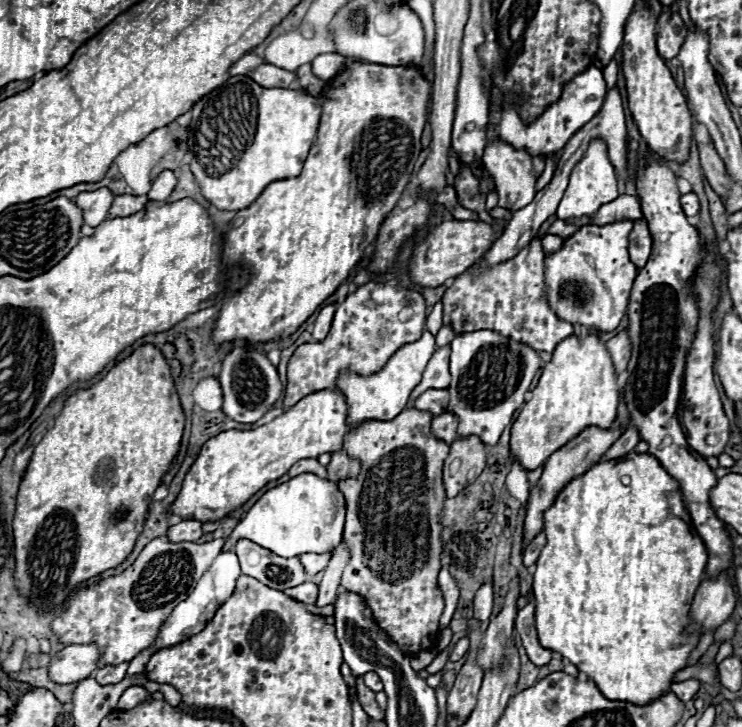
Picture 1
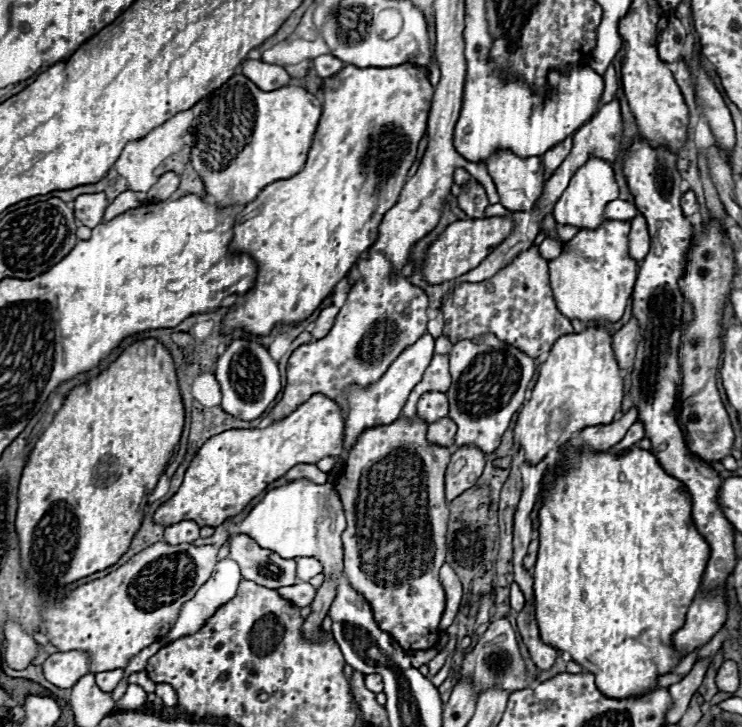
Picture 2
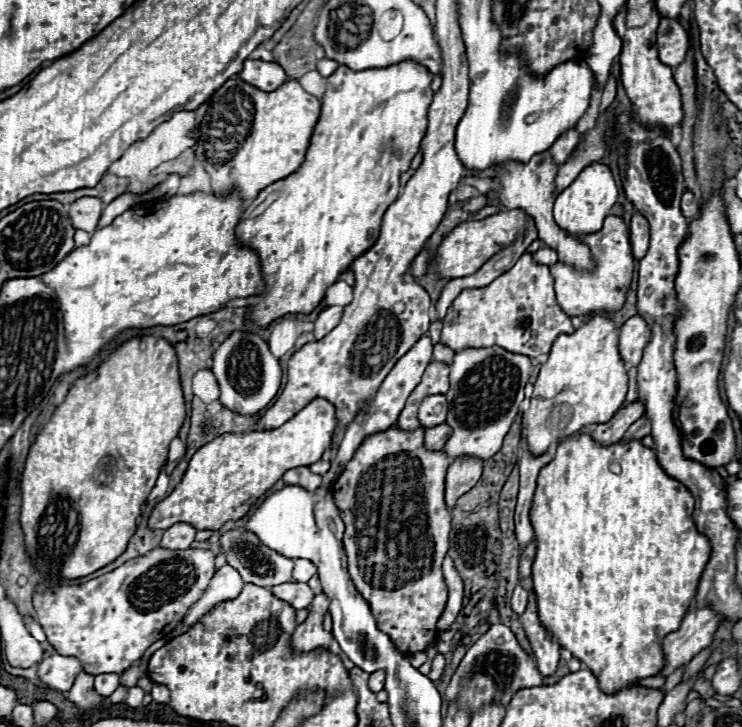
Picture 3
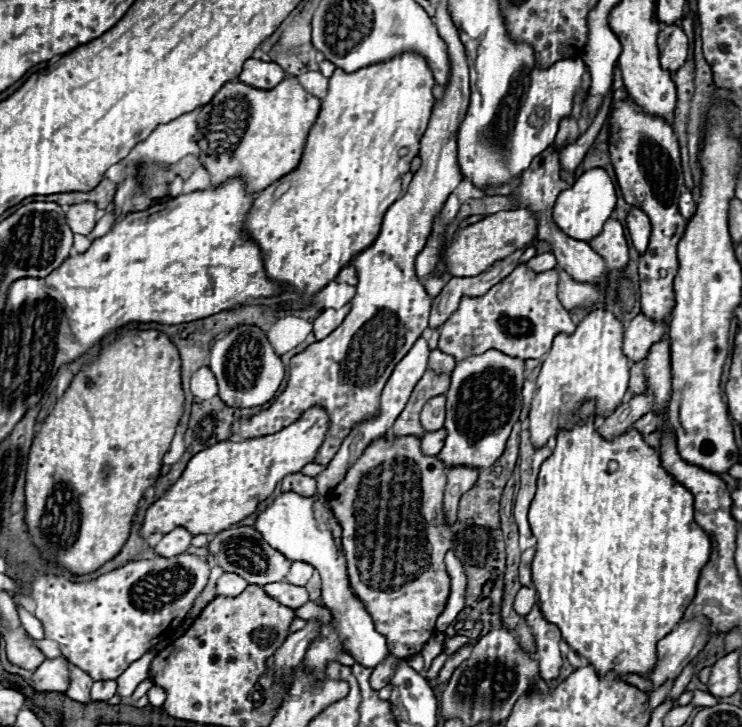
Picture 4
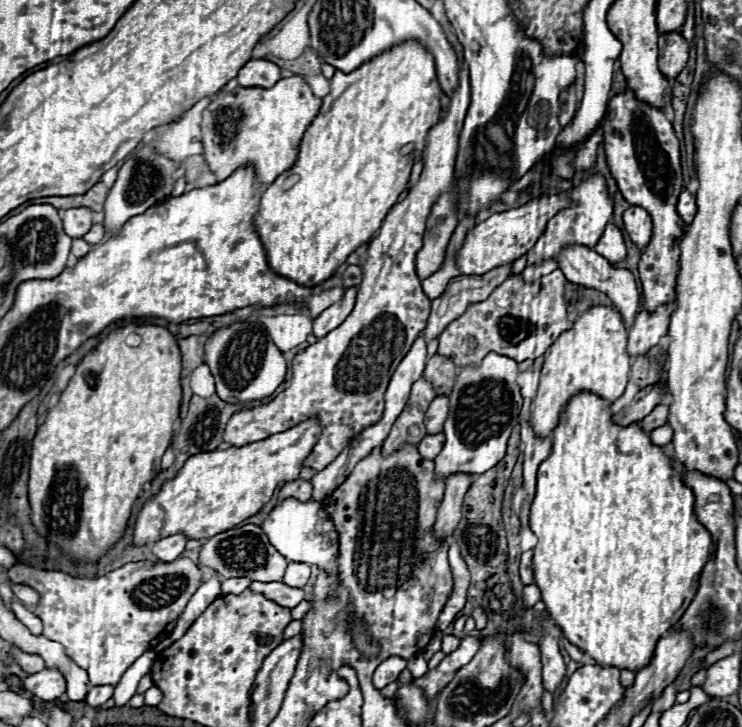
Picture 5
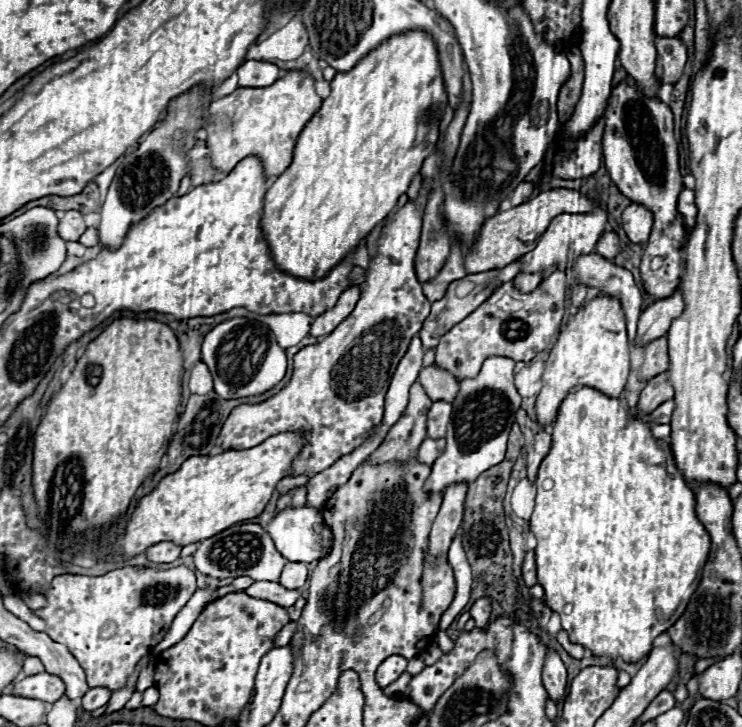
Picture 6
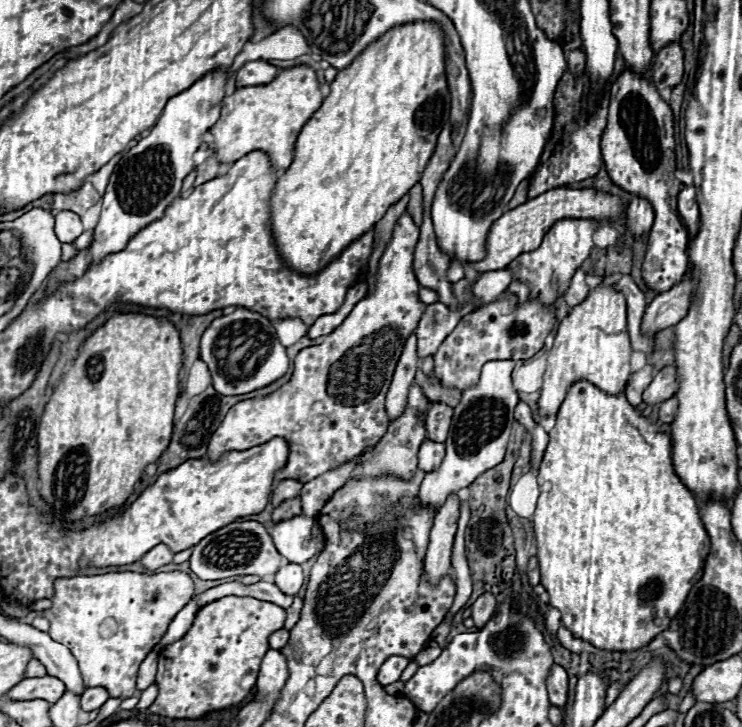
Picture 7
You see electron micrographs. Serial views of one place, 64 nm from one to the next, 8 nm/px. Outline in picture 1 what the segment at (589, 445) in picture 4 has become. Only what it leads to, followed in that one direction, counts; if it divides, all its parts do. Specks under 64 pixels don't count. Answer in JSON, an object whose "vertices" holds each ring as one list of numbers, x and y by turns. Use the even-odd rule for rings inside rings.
{"vertices":[[630,452,624,458,620,458,616,464,614,464,614,460,592,464,582,476,572,478,560,490,554,504,548,510,544,510,544,528,542,530,546,534,546,544,540,552,538,562,536,562,536,572,533,574,532,584,532,594,535,599,535,626,538,628,540,644,544,648,550,648,550,650,562,654,564,658,568,658,580,672,584,672,590,680,596,682,596,686,600,688,600,692,608,700,632,702,638,706,656,700,660,694,668,692,668,688,672,684,670,682,672,676,678,670,686,668,686,660,688,660,690,652,696,648,696,640,690,636,684,636,684,630,690,622,690,618,688,618,690,602,692,602,692,596,694,596,698,584,702,582,706,562,708,562,708,552,706,552,702,538,698,536,698,532,694,530,694,526,690,522,690,514,688,514,682,494,678,490,680,490,678,482,660,466,660,462,654,456],[622,476,630,476,630,480,632,480,630,486,624,486,620,482]]}

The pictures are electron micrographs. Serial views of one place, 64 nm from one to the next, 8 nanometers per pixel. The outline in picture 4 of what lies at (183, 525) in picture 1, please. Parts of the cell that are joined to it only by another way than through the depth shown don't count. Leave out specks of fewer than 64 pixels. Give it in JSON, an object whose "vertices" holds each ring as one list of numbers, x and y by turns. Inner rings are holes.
{"vertices":[[176,528,176,530,164,534,164,538,154,546,154,550,158,556,172,558,178,554,184,554,190,546,190,540,192,540,192,534,188,534,188,530]]}

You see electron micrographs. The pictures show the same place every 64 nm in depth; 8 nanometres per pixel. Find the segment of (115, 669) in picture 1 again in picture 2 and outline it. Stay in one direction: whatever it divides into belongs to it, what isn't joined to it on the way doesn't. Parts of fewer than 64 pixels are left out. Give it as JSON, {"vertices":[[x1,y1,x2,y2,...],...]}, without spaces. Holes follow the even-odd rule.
{"vertices":[[124,670,100,672,100,674,96,674,96,684,102,692,112,692,118,686,118,682,122,680,122,676,124,676]]}

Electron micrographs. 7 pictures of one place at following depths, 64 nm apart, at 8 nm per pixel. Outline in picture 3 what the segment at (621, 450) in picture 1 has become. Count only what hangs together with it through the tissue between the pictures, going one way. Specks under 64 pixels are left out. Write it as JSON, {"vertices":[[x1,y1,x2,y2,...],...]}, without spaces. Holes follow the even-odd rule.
{"vertices":[[642,416,640,420,636,420,636,422,626,430,624,440,632,440,632,438,640,440,640,438,644,438,644,436,648,436,648,434,650,434,650,420,648,420,646,416]]}

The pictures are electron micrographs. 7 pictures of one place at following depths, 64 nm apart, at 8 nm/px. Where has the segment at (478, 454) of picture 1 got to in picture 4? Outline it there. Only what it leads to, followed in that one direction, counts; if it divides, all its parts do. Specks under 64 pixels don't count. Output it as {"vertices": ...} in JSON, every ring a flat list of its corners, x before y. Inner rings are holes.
{"vertices":[[458,466,456,470,448,470,448,484,444,492,444,520,448,526,456,522,458,502,464,492,468,492,478,478,478,470]]}

